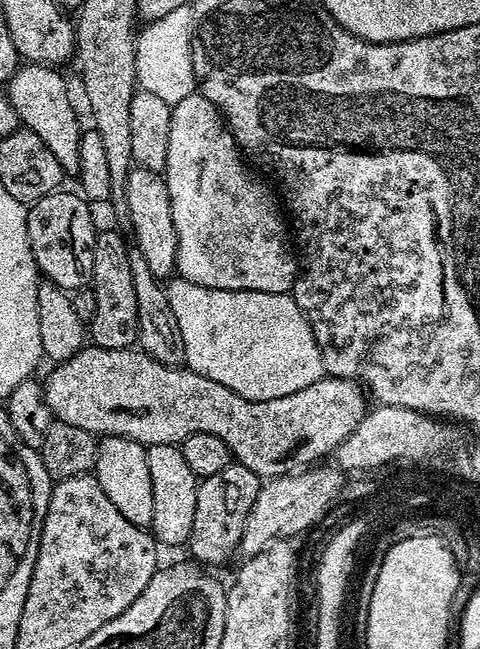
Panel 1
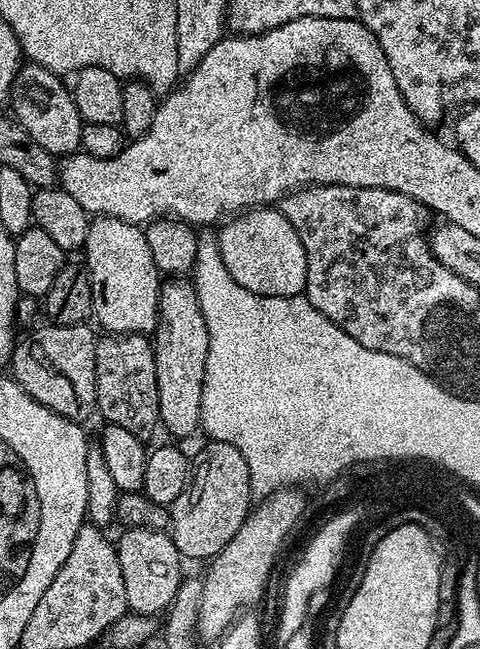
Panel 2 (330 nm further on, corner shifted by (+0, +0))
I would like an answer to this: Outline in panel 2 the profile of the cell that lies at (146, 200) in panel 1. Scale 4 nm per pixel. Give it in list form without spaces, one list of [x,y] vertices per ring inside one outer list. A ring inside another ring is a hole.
[[[165,279],[158,294],[158,318],[152,353],[158,374],[160,424],[172,436],[188,436],[200,428],[202,382],[206,374],[206,350],[209,346],[206,318],[202,318],[202,306],[191,279]]]

